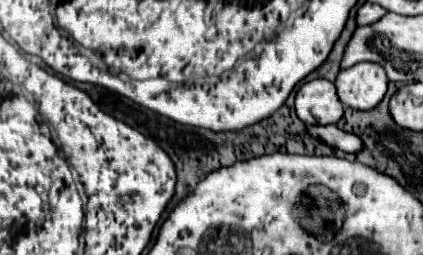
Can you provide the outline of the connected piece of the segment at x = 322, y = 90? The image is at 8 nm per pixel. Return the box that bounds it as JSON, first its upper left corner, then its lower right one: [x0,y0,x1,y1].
[296,80,342,126]

